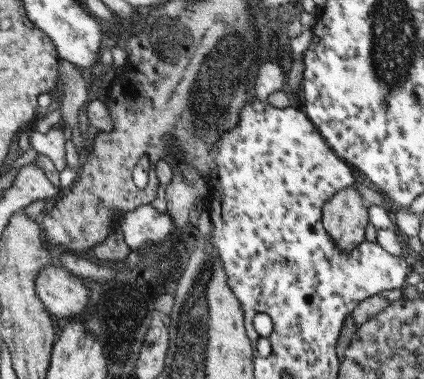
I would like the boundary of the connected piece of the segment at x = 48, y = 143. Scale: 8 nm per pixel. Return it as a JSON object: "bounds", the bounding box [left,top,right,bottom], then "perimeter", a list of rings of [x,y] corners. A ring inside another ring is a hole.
{"bounds":[30,125,67,171],"perimeter":[[[63,125],[55,126],[48,132],[39,132],[30,127],[30,146],[37,153],[45,155],[53,161],[57,170],[62,171],[66,166],[67,129]]]}

